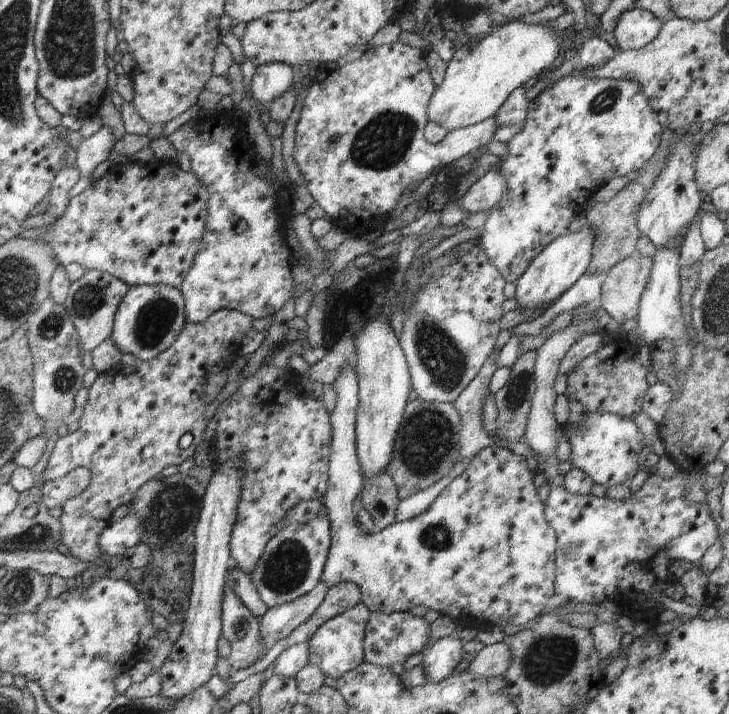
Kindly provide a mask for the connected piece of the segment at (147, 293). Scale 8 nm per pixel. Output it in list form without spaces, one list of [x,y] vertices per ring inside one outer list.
[[[168,285],[130,287],[118,305],[110,339],[122,354],[151,361],[170,348],[186,324],[185,300],[180,289]]]

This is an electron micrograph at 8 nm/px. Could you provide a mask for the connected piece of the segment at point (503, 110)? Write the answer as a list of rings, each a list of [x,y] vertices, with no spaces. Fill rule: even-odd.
[[[522,87],[516,88],[510,93],[494,117],[497,129],[493,140],[507,143],[514,134],[520,132],[526,120],[529,102]]]

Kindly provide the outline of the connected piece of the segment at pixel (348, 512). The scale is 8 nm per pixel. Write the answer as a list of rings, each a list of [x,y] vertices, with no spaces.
[[[349,367],[333,383],[333,389],[338,395],[338,401],[335,410],[331,414],[330,422],[332,427],[332,446],[329,456],[329,479],[327,484],[327,491],[324,493],[324,509],[327,513],[330,523],[331,543],[327,554],[327,559],[321,574],[321,582],[328,588],[342,583],[354,583],[361,590],[361,602],[370,610],[371,613],[392,614],[396,611],[411,611],[416,607],[424,607],[428,610],[436,610],[441,615],[449,616],[459,624],[464,624],[470,627],[504,627],[512,624],[512,626],[526,624],[532,618],[538,617],[547,609],[546,604],[550,602],[550,598],[555,594],[555,554],[557,547],[557,536],[554,529],[548,524],[545,517],[544,504],[538,499],[538,488],[534,486],[531,471],[529,471],[526,463],[526,457],[517,455],[509,450],[492,445],[477,452],[472,458],[469,466],[460,475],[442,490],[438,498],[428,507],[426,512],[420,514],[416,518],[407,521],[398,521],[392,523],[384,530],[363,533],[359,521],[357,520],[356,508],[357,502],[360,498],[359,494],[363,489],[364,478],[363,472],[360,468],[359,460],[356,456],[355,443],[355,420],[358,406],[358,377],[355,373],[355,368]]]

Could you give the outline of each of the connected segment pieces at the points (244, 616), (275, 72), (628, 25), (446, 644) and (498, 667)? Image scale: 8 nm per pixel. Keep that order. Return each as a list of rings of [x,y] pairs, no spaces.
[[[226,583],[221,600],[221,636],[230,642],[228,660],[233,672],[252,665],[266,654],[259,637],[259,619]]]
[[[264,63],[248,68],[252,75],[252,96],[268,106],[293,86],[294,72],[286,63]]]
[[[632,9],[618,17],[613,34],[620,50],[638,50],[656,38],[662,25],[650,11]]]
[[[454,635],[432,642],[420,663],[428,682],[439,683],[454,672],[464,657],[463,645],[464,641]]]
[[[504,642],[494,643],[483,647],[472,663],[468,671],[481,677],[493,677],[503,675],[510,668],[513,654],[510,647]]]

